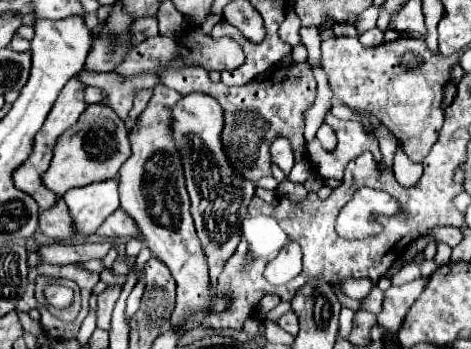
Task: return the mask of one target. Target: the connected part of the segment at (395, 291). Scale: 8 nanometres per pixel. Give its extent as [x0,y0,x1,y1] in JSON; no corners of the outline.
[377,276,429,332]

